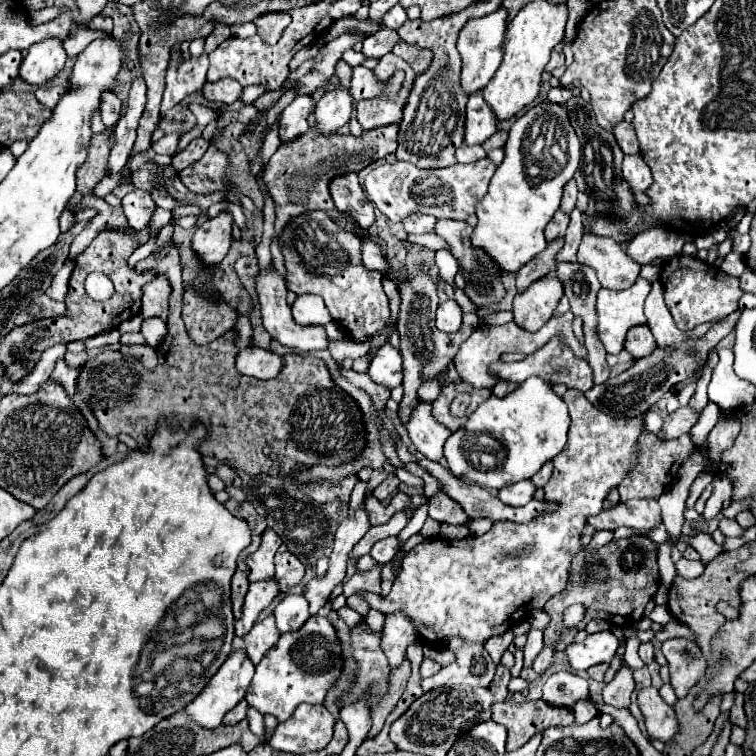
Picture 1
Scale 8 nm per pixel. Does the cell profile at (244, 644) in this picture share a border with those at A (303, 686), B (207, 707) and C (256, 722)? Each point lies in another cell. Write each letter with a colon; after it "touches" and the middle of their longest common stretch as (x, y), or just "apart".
A: touches (268, 649)
B: touches (246, 655)
C: apart

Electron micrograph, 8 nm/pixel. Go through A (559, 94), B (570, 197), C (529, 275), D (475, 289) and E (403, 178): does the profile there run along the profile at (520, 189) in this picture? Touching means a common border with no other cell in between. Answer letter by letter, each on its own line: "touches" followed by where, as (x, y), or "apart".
A: touches (554, 103)
B: touches (562, 191)
C: touches (532, 258)
D: touches (484, 253)
E: touches (487, 190)

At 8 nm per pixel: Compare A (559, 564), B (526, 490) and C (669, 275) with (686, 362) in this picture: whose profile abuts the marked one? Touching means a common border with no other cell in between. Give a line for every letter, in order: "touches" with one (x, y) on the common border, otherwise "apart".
A: touches (607, 413)
B: apart
C: touches (727, 315)

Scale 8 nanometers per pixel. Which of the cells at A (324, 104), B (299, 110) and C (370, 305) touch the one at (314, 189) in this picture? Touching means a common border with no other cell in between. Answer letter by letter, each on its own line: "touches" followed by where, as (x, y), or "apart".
A: touches (321, 135)
B: touches (296, 138)
C: touches (288, 221)

